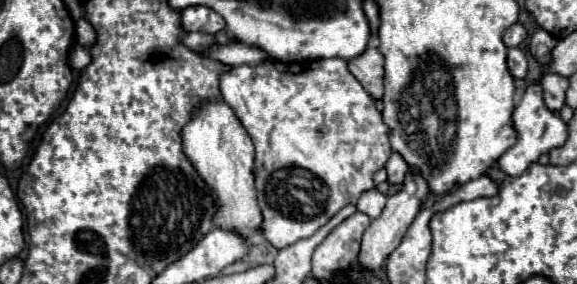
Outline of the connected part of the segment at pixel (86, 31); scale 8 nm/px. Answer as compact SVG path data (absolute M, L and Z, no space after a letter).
M81 17L77 21L77 43L83 49L89 49L89 47L93 47L97 43L97 33L95 33L95 29L91 27L91 23L85 17Z

